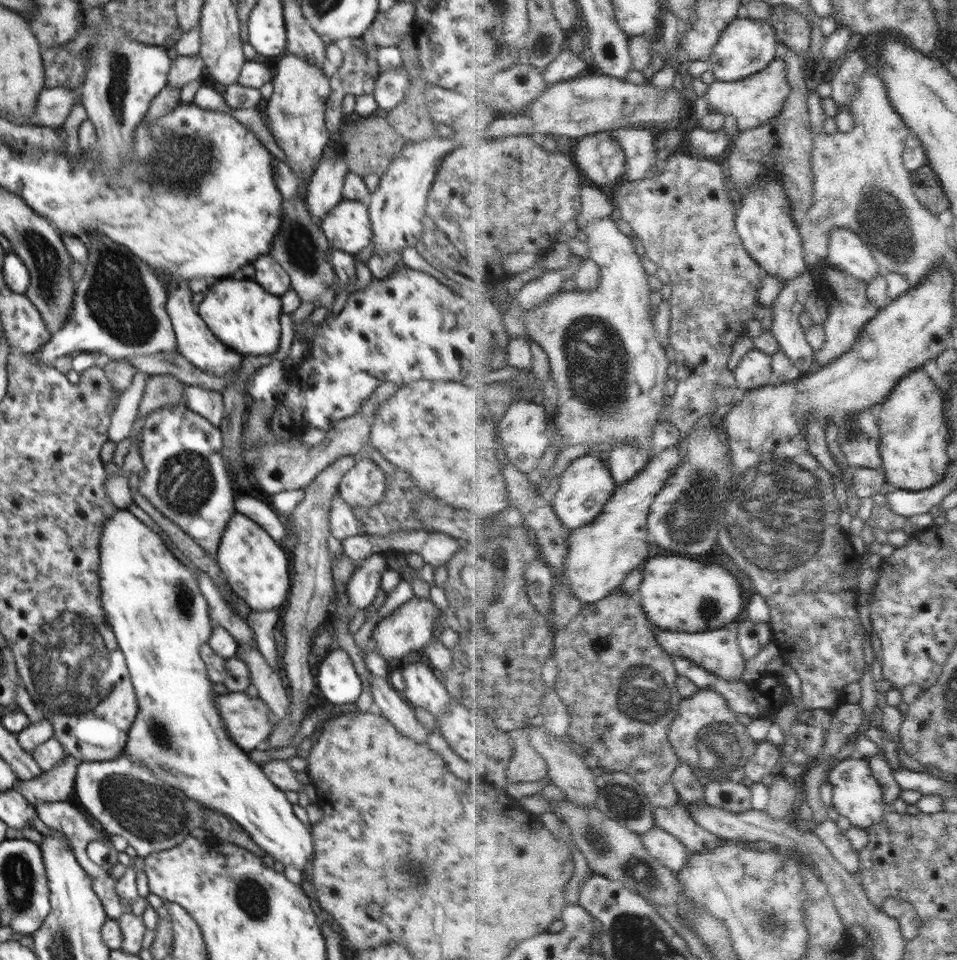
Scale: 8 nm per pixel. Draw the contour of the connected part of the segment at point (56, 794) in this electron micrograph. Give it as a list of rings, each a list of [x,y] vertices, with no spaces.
[[[65,754],[63,761],[34,780],[18,781],[16,789],[20,790],[26,800],[35,808],[38,801],[64,802],[73,791],[78,760]]]

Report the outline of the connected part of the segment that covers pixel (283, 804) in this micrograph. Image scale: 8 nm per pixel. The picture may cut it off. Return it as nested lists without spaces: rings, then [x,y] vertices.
[[[118,509],[110,520],[104,524],[102,528],[102,536],[99,540],[99,576],[101,581],[101,603],[105,612],[105,617],[115,634],[120,650],[125,656],[127,662],[127,668],[131,681],[133,682],[133,689],[137,694],[137,705],[139,706],[136,718],[128,731],[128,740],[126,748],[123,754],[125,757],[131,758],[133,761],[144,765],[147,769],[153,772],[159,779],[162,779],[164,783],[170,784],[171,787],[183,790],[186,796],[189,796],[192,800],[195,800],[198,804],[207,806],[208,809],[214,811],[222,811],[225,815],[232,817],[243,830],[246,831],[250,838],[254,841],[254,844],[264,850],[268,856],[272,856],[274,860],[281,862],[284,867],[292,865],[296,869],[304,871],[308,860],[312,858],[315,853],[313,847],[313,838],[311,835],[311,829],[306,828],[304,824],[293,811],[293,804],[286,798],[285,792],[278,789],[269,779],[266,774],[262,771],[261,765],[252,761],[249,757],[249,752],[242,750],[235,742],[229,737],[229,733],[226,730],[224,721],[221,720],[219,710],[217,710],[217,696],[212,691],[212,682],[206,673],[206,665],[201,657],[201,646],[208,643],[208,639],[212,634],[212,628],[210,625],[209,618],[209,604],[204,598],[202,592],[200,592],[199,581],[186,567],[183,565],[176,556],[174,556],[164,545],[164,541],[158,534],[154,534],[146,524],[142,524],[134,514],[128,509]]]

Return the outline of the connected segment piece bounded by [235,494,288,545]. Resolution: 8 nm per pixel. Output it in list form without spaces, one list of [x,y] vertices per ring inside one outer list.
[[[237,494],[235,499],[235,512],[247,516],[256,522],[278,544],[287,537],[285,519],[280,516],[269,504],[251,497],[250,495]]]

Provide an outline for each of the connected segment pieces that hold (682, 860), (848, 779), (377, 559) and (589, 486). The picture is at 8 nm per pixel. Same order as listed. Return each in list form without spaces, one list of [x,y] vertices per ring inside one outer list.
[[[656,826],[643,836],[645,847],[656,856],[658,860],[680,874],[688,866],[692,853],[687,846],[664,827]]]
[[[850,757],[839,762],[828,778],[834,788],[833,806],[842,815],[852,820],[853,824],[865,829],[872,829],[884,821],[887,807],[885,806],[885,789],[874,774],[870,761],[865,758]]]
[[[385,553],[364,559],[360,568],[349,578],[343,599],[360,609],[372,605],[380,586],[382,573],[388,568],[387,564]]]
[[[598,454],[578,458],[562,477],[560,488],[552,502],[562,523],[568,530],[588,527],[605,511],[606,505],[617,491],[617,481],[609,464],[603,462]]]

